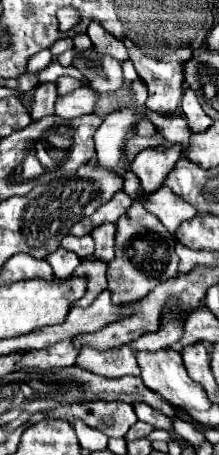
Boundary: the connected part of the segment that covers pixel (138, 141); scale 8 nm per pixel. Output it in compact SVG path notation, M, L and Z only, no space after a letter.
M156 132L153 137L141 137L134 135L127 138L124 146L124 151L127 156L127 160L131 162L137 153L145 149L154 149L163 145L165 139L159 132Z

